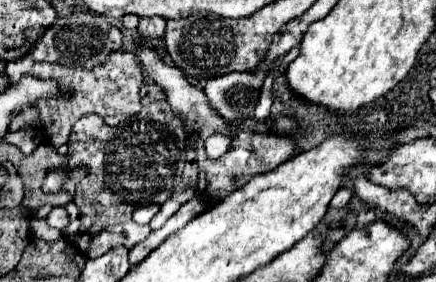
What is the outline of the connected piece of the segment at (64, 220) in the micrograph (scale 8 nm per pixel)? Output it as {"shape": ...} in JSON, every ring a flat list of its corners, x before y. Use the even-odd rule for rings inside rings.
{"shape":[[56,206,56,208,52,208,52,212,48,214,48,218,46,218,46,222,52,226,52,228,58,228,58,230,64,230,66,226,68,226,68,214,66,214,66,210,62,208,62,206]]}

